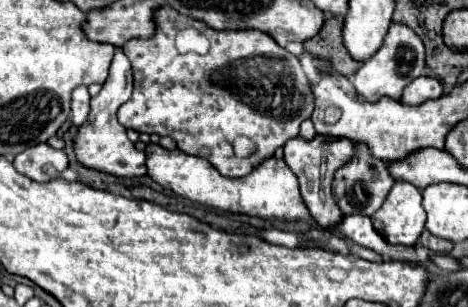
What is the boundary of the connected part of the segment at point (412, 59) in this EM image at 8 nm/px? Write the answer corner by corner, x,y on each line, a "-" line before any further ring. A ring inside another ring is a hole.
392,23
386,37
384,37
384,43
382,43
380,51
374,57
370,57
368,61
364,61
360,65
360,69
356,71
354,87
368,101
376,101
382,95
400,99
402,89
414,77
420,77
422,69
424,69
424,43
422,43
422,39
408,25

